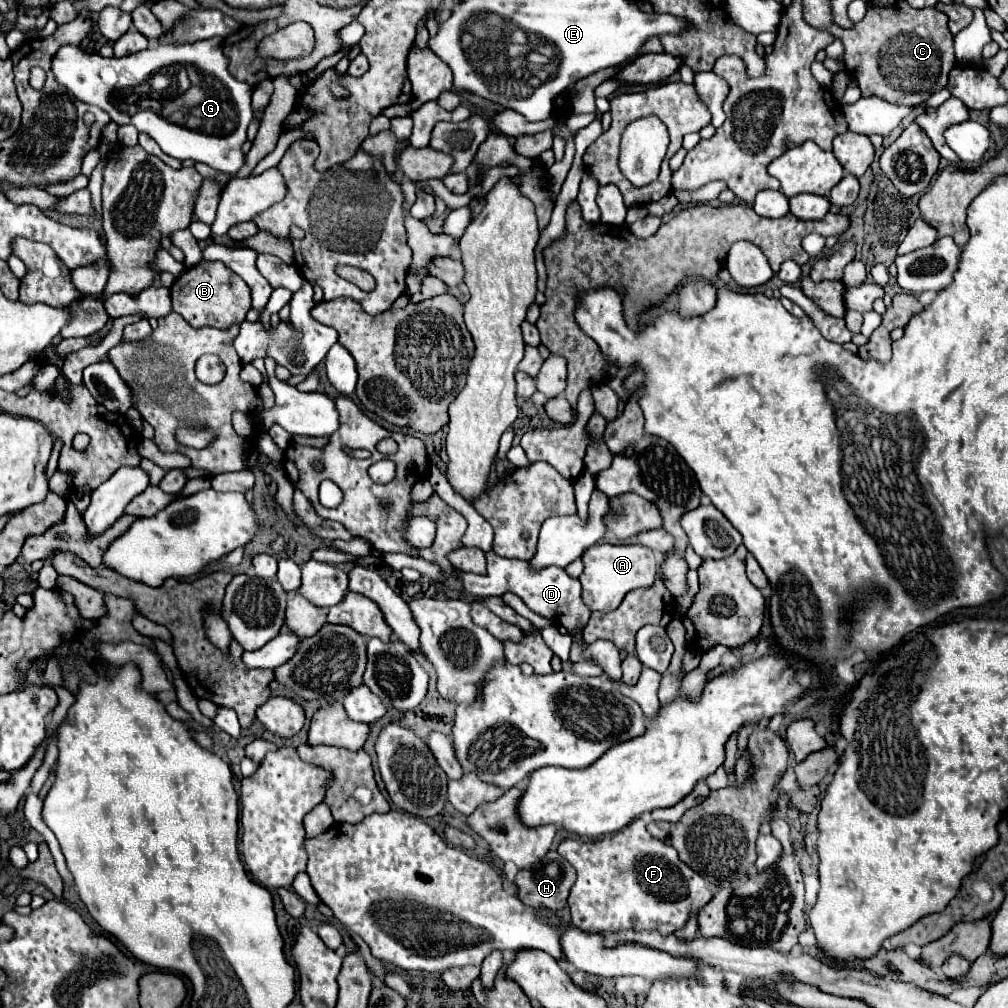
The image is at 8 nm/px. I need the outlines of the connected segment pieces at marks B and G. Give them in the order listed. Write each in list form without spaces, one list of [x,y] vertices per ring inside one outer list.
[[[200,261],[198,265],[186,269],[180,277],[176,277],[174,285],[170,287],[170,297],[172,309],[182,315],[192,327],[226,329],[232,323],[242,323],[252,307],[250,287],[222,261]]]
[[[222,37],[194,41],[194,43],[182,43],[182,45],[158,43],[156,47],[148,47],[140,53],[132,53],[132,55],[126,55],[120,59],[88,55],[86,51],[82,51],[74,45],[64,45],[54,57],[52,71],[58,79],[58,83],[66,85],[80,101],[98,105],[118,125],[130,123],[138,131],[148,133],[166,155],[176,157],[180,161],[202,159],[202,163],[210,165],[212,169],[234,175],[244,165],[242,143],[246,141],[246,129],[254,115],[254,111],[252,111],[252,91],[254,89],[250,85],[234,79],[228,73],[228,61],[220,49],[220,43],[222,43]]]

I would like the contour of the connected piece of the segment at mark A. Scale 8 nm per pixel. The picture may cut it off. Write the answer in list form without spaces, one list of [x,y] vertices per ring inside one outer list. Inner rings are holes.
[[[594,545],[584,555],[584,571],[580,575],[582,599],[592,611],[614,611],[628,591],[648,589],[658,577],[658,559],[652,549],[636,545]]]

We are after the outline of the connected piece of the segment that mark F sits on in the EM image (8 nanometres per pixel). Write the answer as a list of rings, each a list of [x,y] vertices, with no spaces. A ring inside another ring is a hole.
[[[634,819],[626,829],[618,833],[584,841],[580,837],[568,837],[558,845],[558,853],[576,869],[578,879],[570,891],[568,907],[572,913],[572,925],[598,933],[598,931],[624,931],[624,929],[658,929],[660,933],[674,933],[682,929],[692,913],[698,913],[704,907],[712,893],[706,887],[706,881],[694,873],[686,863],[678,859],[678,851],[672,845],[666,845],[662,839],[656,839],[648,833],[644,819]]]

